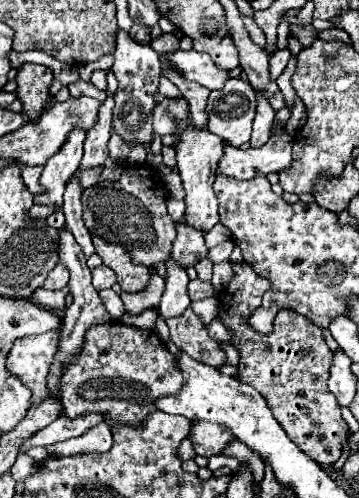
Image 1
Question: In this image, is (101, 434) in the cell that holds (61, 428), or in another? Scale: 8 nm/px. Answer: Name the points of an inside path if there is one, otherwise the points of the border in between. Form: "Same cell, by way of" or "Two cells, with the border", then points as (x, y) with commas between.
Two cells, with the border (46, 447), (82, 436), (85, 432), (90, 431), (91, 428), (105, 420)

